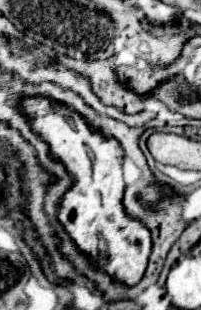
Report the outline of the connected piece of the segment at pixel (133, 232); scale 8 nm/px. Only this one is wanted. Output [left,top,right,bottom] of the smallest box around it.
[24,99,152,285]

